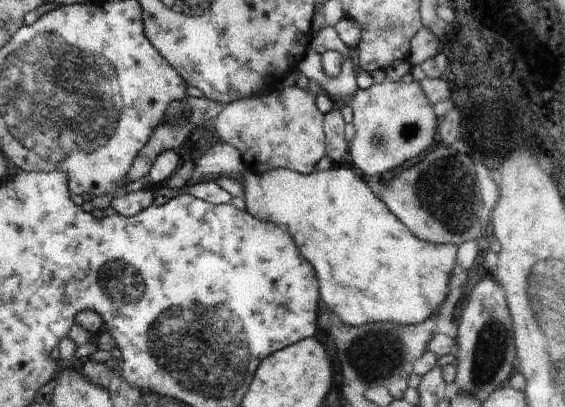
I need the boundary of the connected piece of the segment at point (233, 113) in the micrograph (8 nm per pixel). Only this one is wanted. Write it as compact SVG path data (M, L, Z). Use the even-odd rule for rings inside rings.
M296 84L290 87L273 87L265 95L239 99L225 105L216 119L215 130L222 142L234 146L241 155L247 171L262 173L273 169L286 168L292 171L309 174L315 171L318 162L326 156L324 143L324 114L315 105L316 96Z

